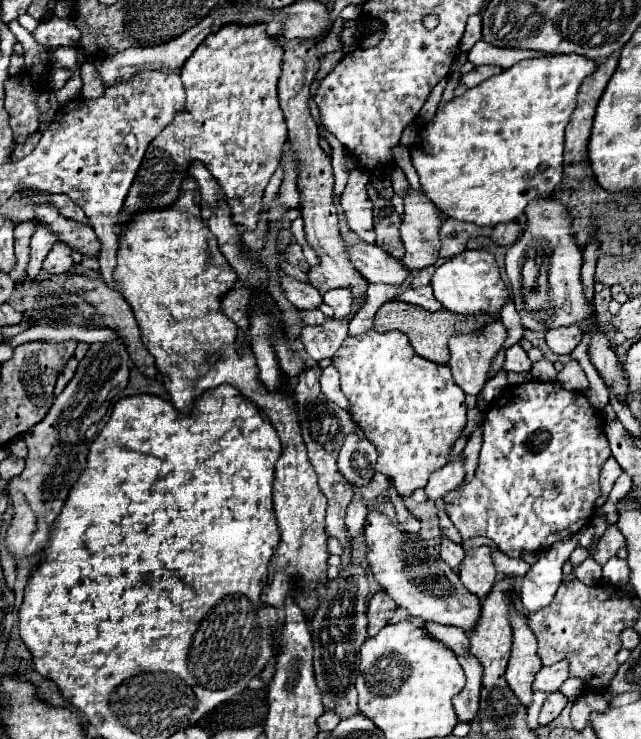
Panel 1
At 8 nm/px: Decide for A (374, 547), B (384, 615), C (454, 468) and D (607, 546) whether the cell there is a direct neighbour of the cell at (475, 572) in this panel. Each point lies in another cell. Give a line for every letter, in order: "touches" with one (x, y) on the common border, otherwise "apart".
A: touches (465, 586)
B: apart
C: apart
D: apart

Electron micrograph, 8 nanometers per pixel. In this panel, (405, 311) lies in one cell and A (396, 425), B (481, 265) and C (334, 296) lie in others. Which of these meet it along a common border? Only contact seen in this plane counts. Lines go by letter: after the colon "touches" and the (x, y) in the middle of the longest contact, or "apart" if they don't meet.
A: touches (410, 343)
B: touches (461, 314)
C: apart

